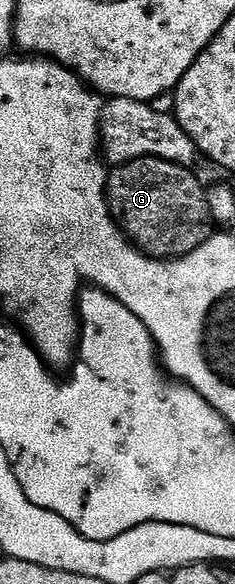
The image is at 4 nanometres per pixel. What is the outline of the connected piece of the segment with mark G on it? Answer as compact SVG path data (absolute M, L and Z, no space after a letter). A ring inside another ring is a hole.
M137 158L131 162L125 162L123 166L114 166L109 171L106 180L106 201L110 204L110 212L114 216L115 222L122 227L122 233L138 247L139 250L146 251L152 258L186 258L200 248L208 239L213 238L216 233L216 225L213 220L212 212L208 206L208 196L206 195L207 187L202 184L201 180L194 175L195 171L188 166L182 166L179 162L169 162L163 158Z

